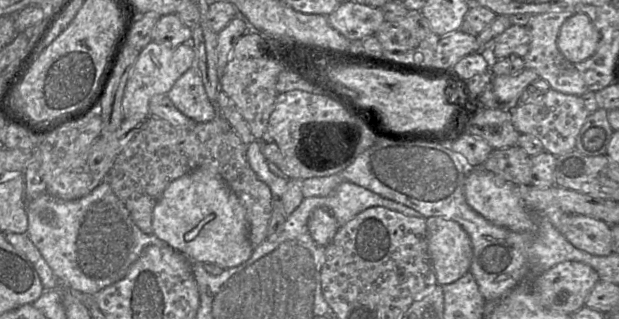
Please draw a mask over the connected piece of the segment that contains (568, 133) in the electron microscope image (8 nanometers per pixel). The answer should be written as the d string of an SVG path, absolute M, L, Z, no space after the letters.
M554 89L539 96L535 101L519 103L511 111L512 122L520 134L529 134L537 138L544 151L555 157L574 150L576 138L589 113L578 96L563 94Z

